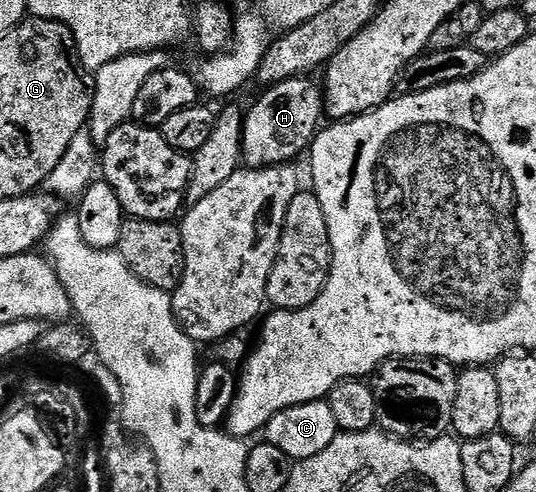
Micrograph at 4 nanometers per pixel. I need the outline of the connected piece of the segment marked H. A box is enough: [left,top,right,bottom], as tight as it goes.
[243,76,324,168]

